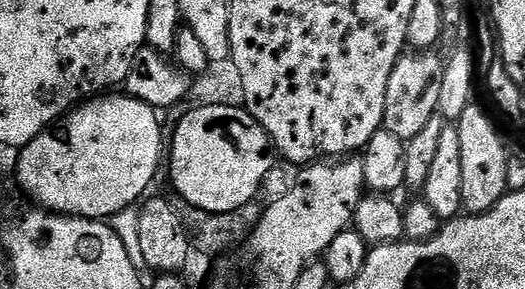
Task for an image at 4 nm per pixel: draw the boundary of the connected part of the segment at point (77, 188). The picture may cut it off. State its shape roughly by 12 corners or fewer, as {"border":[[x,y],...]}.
{"border":[[98,95],[16,154],[53,215],[111,219],[150,192],[162,118]]}

